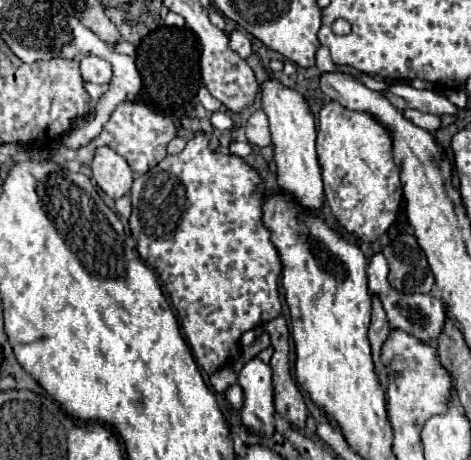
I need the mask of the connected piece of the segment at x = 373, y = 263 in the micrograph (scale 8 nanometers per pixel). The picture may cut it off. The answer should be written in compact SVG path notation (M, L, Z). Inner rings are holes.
M380 252L370 258L370 264L368 264L366 272L368 272L368 288L370 288L370 292L374 292L382 300L384 310L388 314L390 326L398 328L398 330L404 330L404 332L410 332L420 340L436 344L436 338L438 338L438 334L444 326L446 304L440 298L432 296L432 294L400 294L400 292L396 292L388 284L389 266L386 258Z

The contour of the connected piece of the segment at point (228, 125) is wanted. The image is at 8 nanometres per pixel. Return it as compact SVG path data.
M214 112L212 118L210 118L210 122L218 130L232 130L232 126L234 126L234 120L226 112Z

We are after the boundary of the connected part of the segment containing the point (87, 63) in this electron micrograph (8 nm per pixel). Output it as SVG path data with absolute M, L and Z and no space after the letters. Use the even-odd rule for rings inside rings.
M96 56L84 58L80 62L80 72L82 72L82 78L92 84L108 84L112 78L110 64L102 58L96 58Z

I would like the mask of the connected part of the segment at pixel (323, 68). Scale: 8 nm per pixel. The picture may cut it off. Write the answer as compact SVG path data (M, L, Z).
M320 46L318 52L316 52L316 66L320 72L332 72L336 70L332 58L330 58L330 50L326 46Z

